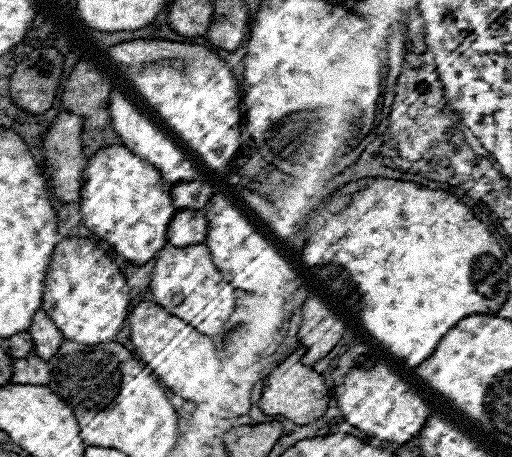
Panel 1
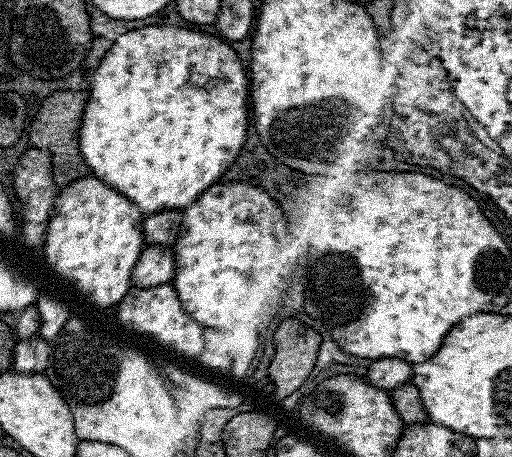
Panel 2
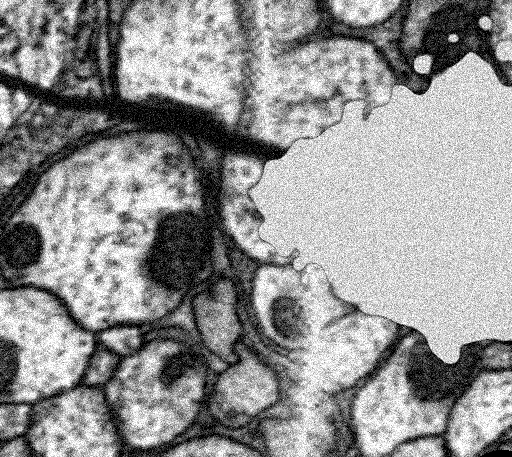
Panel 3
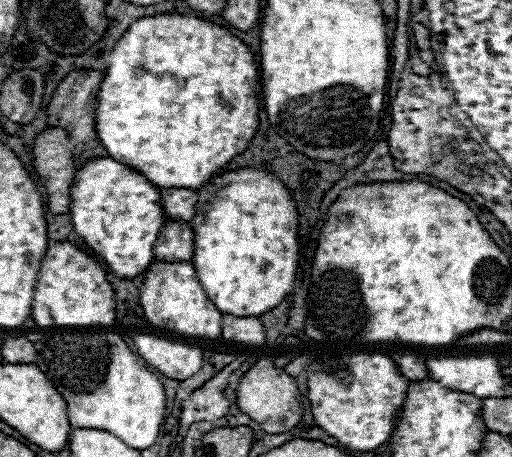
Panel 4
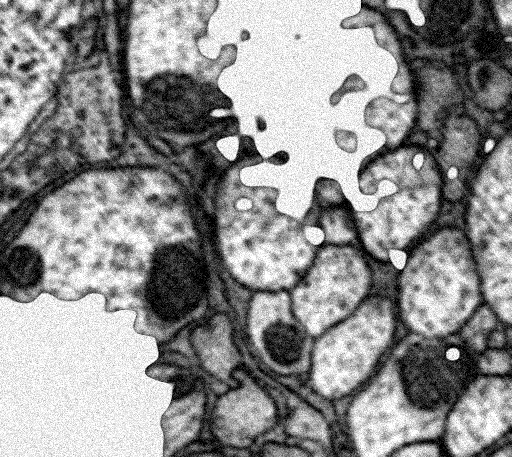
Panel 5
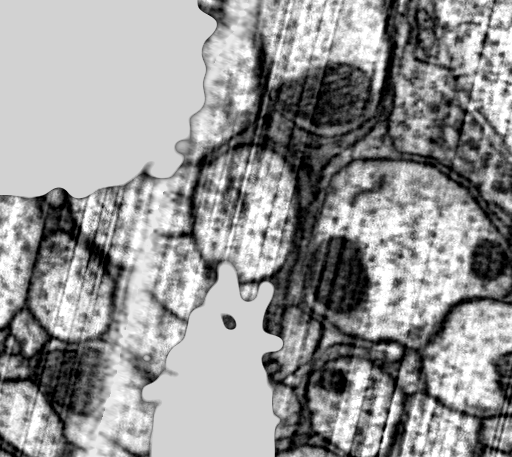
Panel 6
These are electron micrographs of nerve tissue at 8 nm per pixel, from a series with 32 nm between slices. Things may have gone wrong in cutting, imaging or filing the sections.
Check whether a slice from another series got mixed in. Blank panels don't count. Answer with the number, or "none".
none

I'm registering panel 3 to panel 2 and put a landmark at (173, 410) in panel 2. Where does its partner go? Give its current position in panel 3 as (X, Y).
(353, 409)

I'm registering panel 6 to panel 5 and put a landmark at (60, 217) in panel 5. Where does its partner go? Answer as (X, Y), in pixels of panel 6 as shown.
(454, 210)

